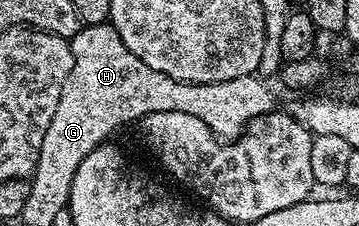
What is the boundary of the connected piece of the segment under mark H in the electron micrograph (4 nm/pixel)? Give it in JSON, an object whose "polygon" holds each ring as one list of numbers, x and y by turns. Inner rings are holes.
{"polygon":[[109,22,98,26,82,25,81,31,69,42,73,53,71,72,63,84,63,92,59,92,59,102,89,102,89,110,85,114,105,114,105,122,109,122,109,130,116,135,128,122,140,123,151,112,187,112,187,116,195,116,211,128,211,132,222,140,241,137,251,120,271,113,275,108,273,94,269,91,270,84,264,77,257,74,239,76,235,80,223,80,219,84,187,84,179,80,171,80,171,76,163,76,163,72,155,72,155,68,147,68,123,40,119,40,119,32]]}

